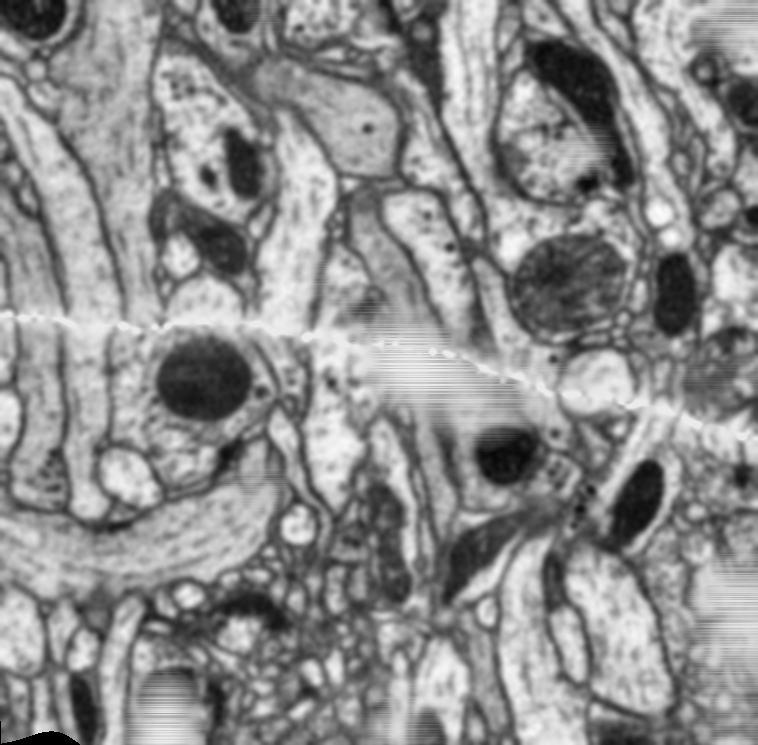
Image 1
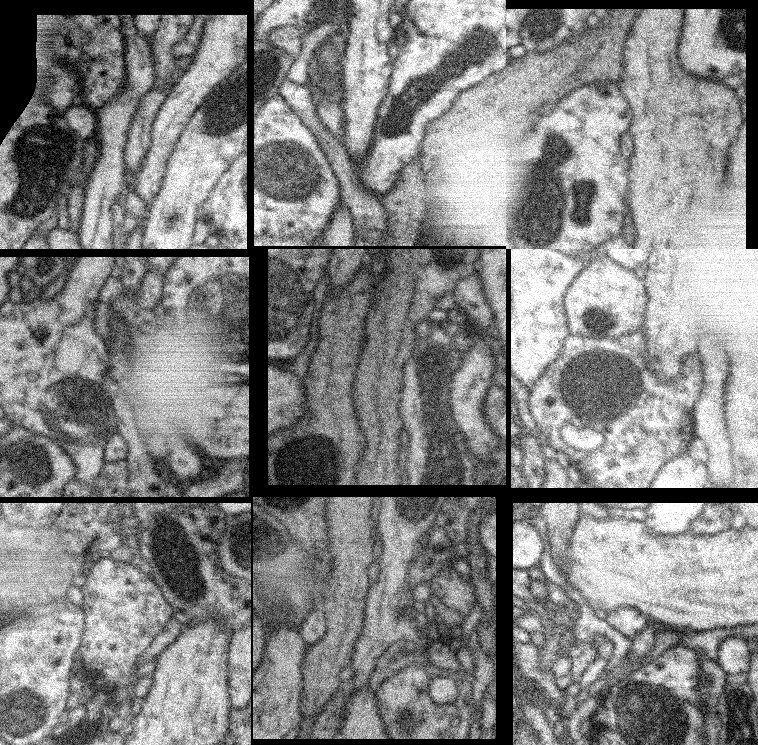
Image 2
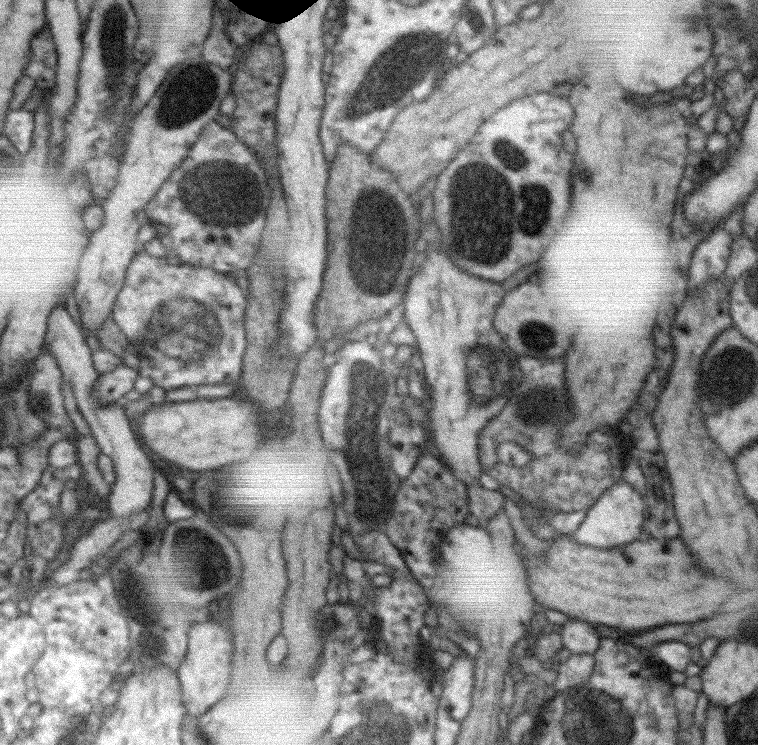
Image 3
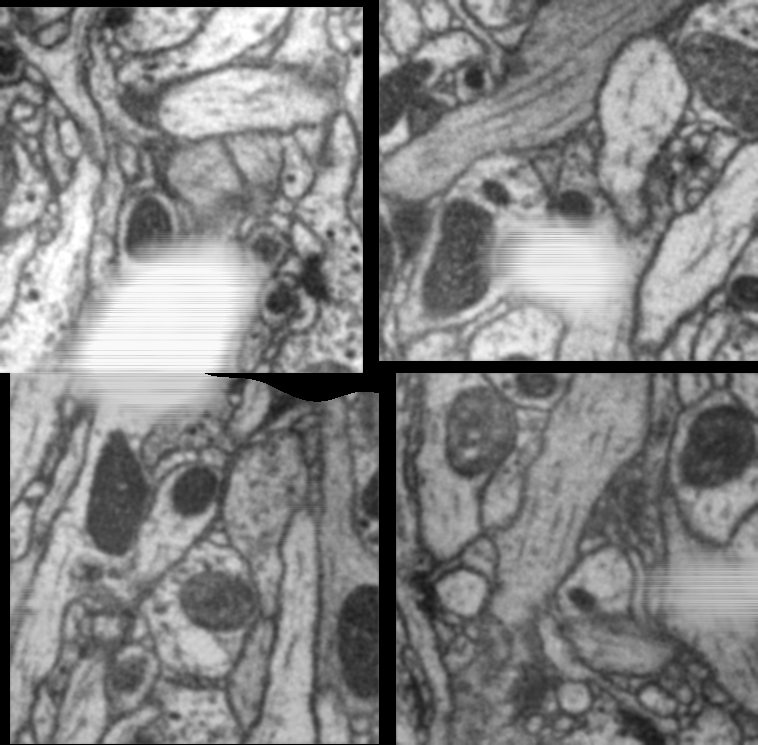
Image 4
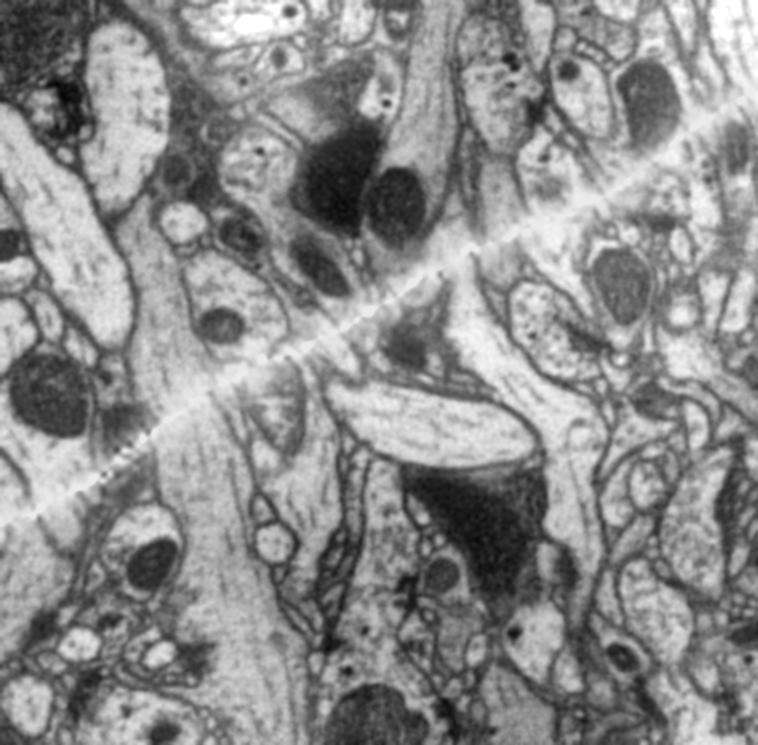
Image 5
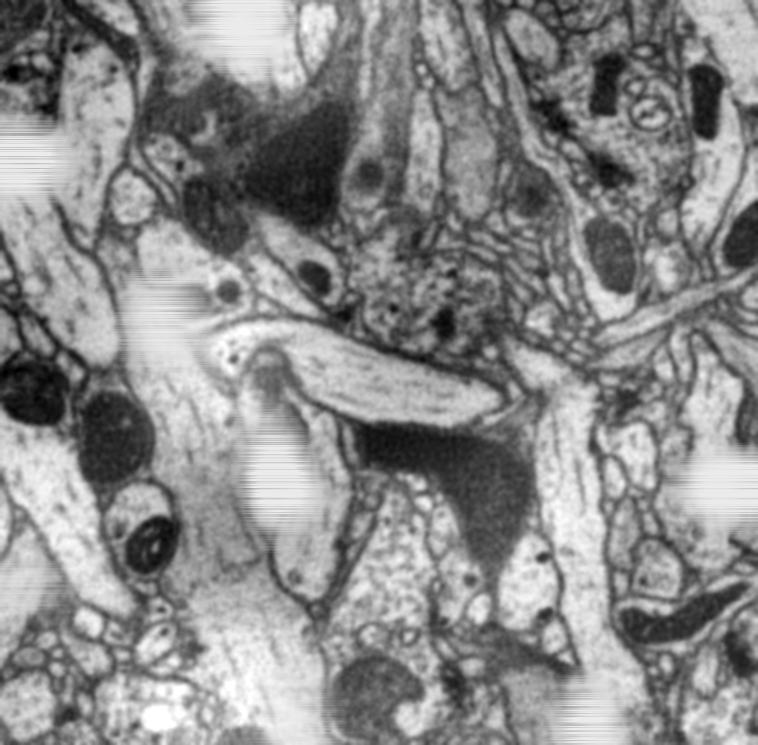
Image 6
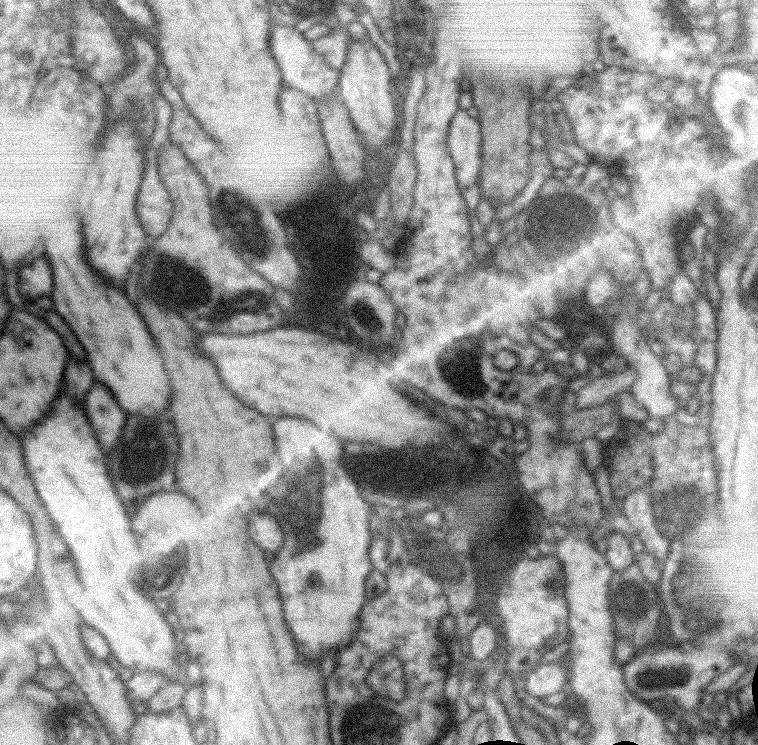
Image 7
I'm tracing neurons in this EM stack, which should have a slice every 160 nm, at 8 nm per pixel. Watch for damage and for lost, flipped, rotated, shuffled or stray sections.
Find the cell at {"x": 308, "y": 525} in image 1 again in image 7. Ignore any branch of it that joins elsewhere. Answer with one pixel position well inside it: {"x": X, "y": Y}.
{"x": 262, "y": 528}

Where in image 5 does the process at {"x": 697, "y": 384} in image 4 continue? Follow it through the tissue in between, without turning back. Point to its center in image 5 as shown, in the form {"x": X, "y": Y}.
{"x": 80, "y": 349}

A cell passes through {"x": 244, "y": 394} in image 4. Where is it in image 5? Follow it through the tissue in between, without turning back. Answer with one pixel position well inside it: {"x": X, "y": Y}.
{"x": 537, "y": 18}

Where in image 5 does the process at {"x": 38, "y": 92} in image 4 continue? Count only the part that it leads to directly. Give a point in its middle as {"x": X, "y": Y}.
{"x": 634, "y": 429}

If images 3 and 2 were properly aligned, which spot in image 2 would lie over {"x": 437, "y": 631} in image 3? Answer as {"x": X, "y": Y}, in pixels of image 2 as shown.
{"x": 476, "y": 611}

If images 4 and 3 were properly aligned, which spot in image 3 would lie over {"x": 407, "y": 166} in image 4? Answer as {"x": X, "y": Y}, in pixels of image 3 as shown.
{"x": 417, "y": 133}

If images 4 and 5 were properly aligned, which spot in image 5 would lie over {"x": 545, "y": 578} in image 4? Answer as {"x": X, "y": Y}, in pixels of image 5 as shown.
{"x": 196, "y": 531}

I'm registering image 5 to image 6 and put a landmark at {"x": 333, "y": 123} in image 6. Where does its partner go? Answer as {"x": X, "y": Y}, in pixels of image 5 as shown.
{"x": 370, "y": 147}

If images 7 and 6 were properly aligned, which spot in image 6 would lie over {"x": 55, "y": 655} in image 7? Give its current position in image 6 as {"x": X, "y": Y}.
{"x": 56, "y": 638}

